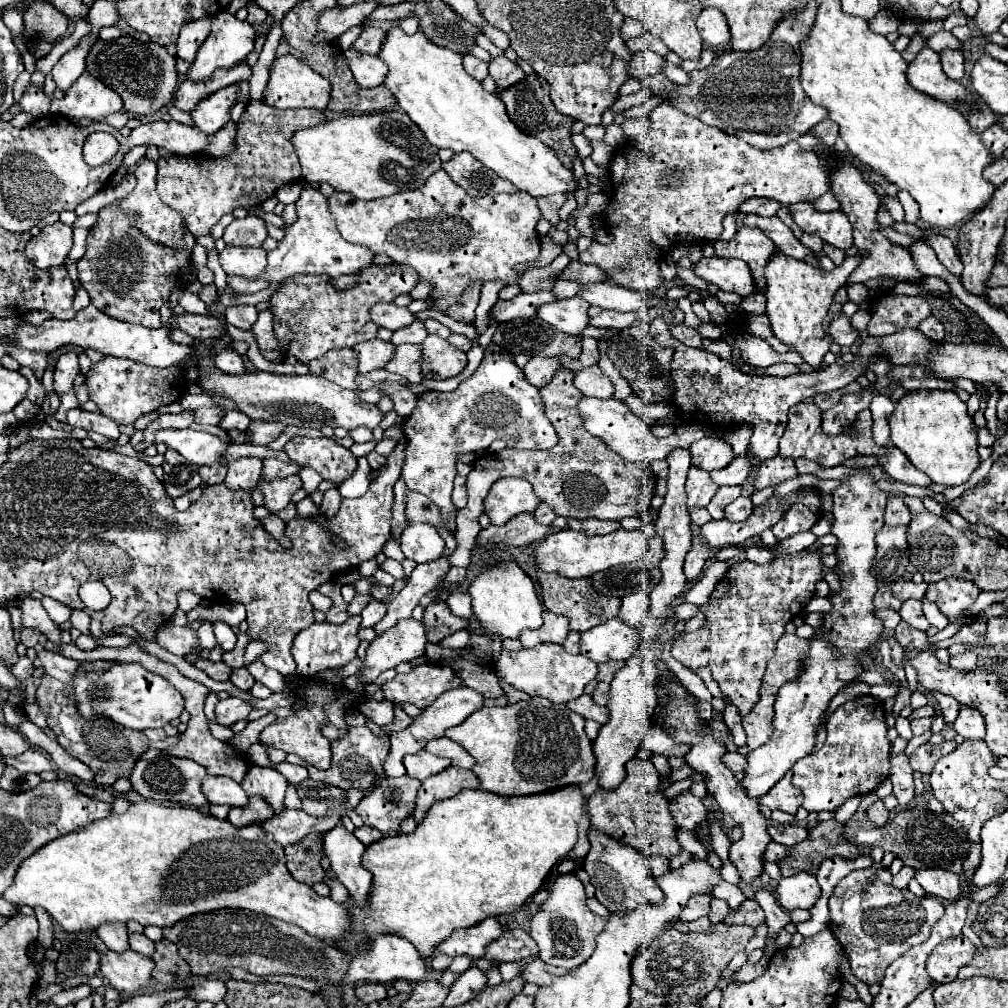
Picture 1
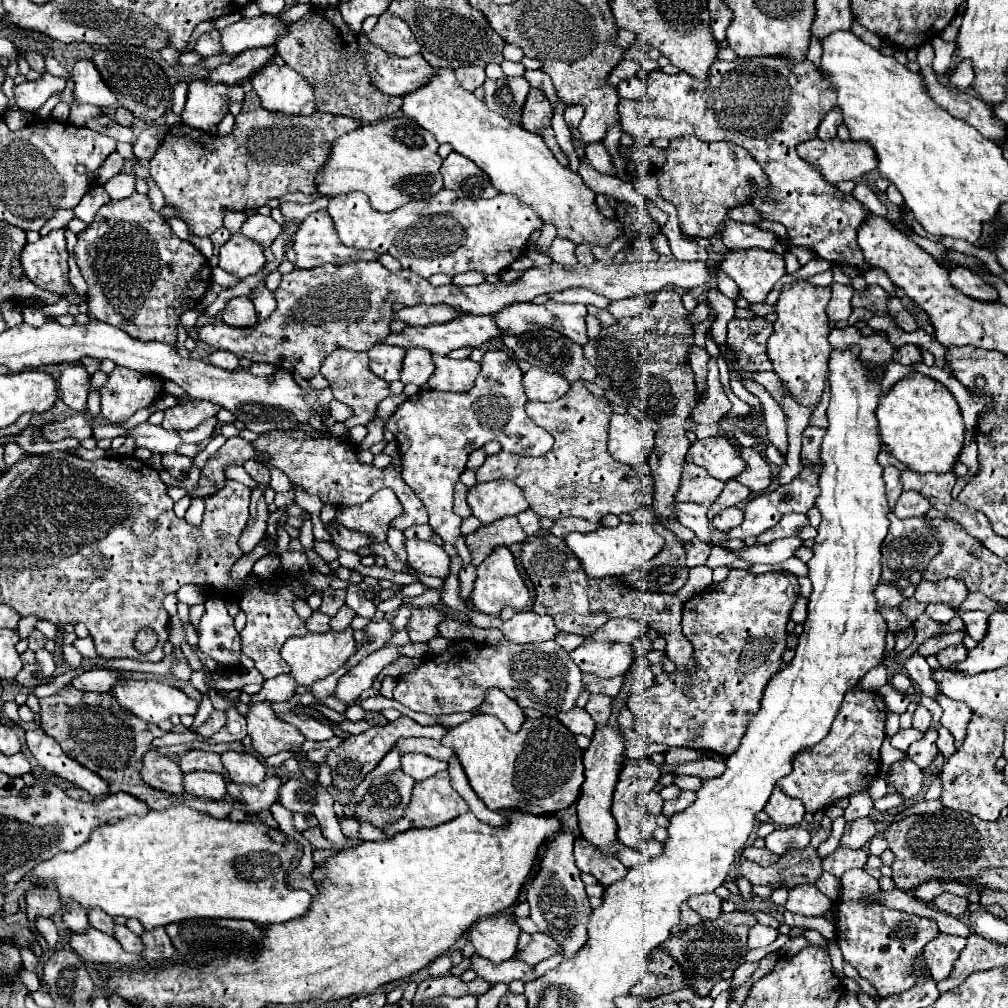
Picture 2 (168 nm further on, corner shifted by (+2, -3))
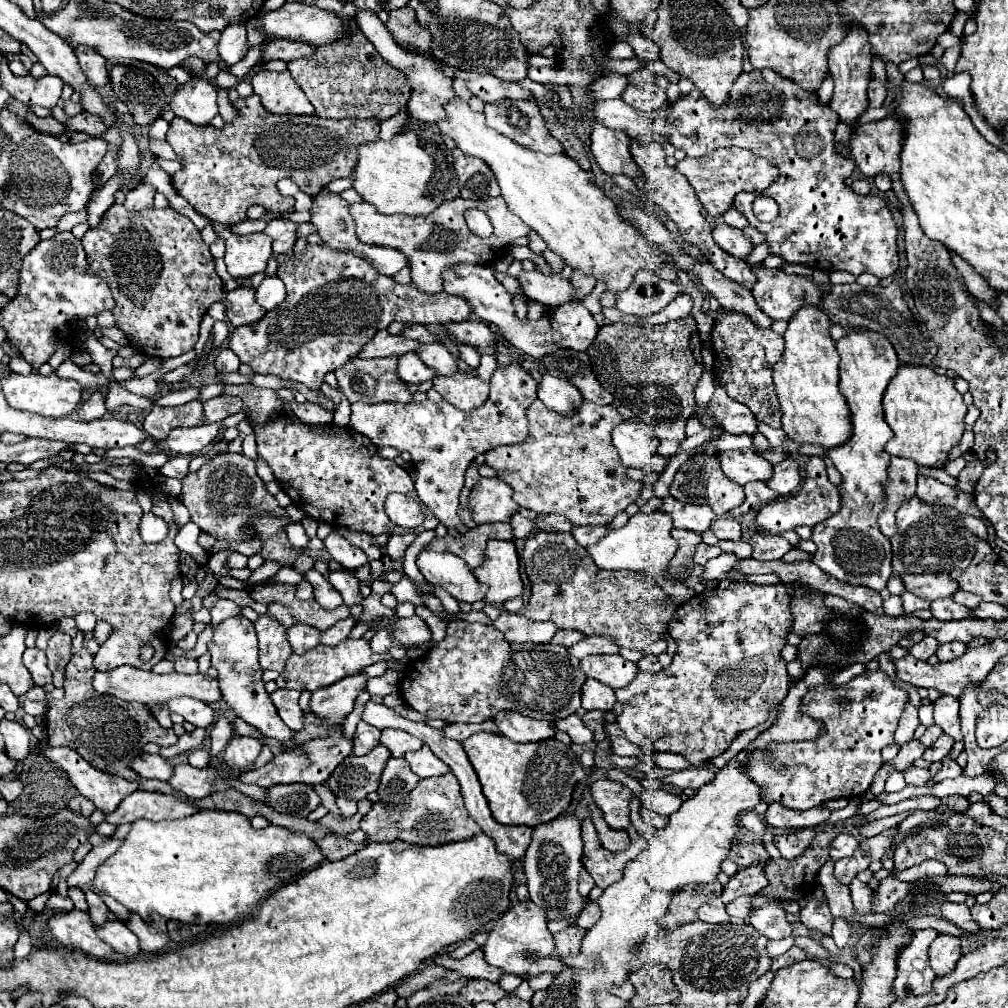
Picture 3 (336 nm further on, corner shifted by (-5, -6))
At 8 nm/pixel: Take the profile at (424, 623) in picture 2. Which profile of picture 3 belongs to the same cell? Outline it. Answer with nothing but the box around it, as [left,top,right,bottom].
[393,616,431,646]

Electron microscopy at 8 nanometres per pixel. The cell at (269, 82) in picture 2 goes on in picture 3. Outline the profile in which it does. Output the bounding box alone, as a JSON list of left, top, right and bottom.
[251,72,313,114]

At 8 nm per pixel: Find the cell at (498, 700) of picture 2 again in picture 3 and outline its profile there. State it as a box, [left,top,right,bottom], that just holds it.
[495,712,555,742]

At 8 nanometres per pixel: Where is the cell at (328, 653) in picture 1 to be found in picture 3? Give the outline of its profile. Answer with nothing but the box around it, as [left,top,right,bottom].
[275,638,391,690]

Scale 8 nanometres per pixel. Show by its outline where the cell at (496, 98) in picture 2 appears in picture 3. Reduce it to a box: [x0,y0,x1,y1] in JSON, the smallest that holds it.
[483,100,565,154]

